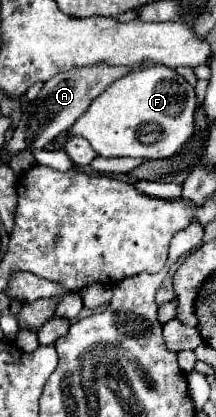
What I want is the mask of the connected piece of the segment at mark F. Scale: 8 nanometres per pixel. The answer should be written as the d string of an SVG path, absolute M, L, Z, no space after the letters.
M150 65L130 71L126 77L114 81L90 107L86 113L70 127L68 137L84 137L90 141L100 157L144 157L144 159L164 159L174 155L194 131L194 111L198 107L196 93L192 85L180 77L174 69L166 65Z

